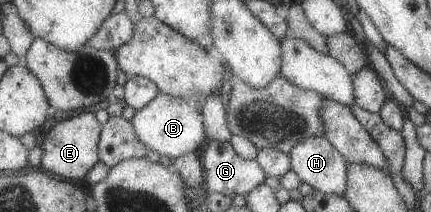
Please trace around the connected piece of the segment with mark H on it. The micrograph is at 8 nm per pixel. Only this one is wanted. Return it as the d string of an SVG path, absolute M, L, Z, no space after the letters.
M310 136L308 140L296 144L296 147L289 152L292 158L292 169L300 181L310 184L315 190L326 194L344 195L348 190L348 159L332 146L332 141L327 137Z

